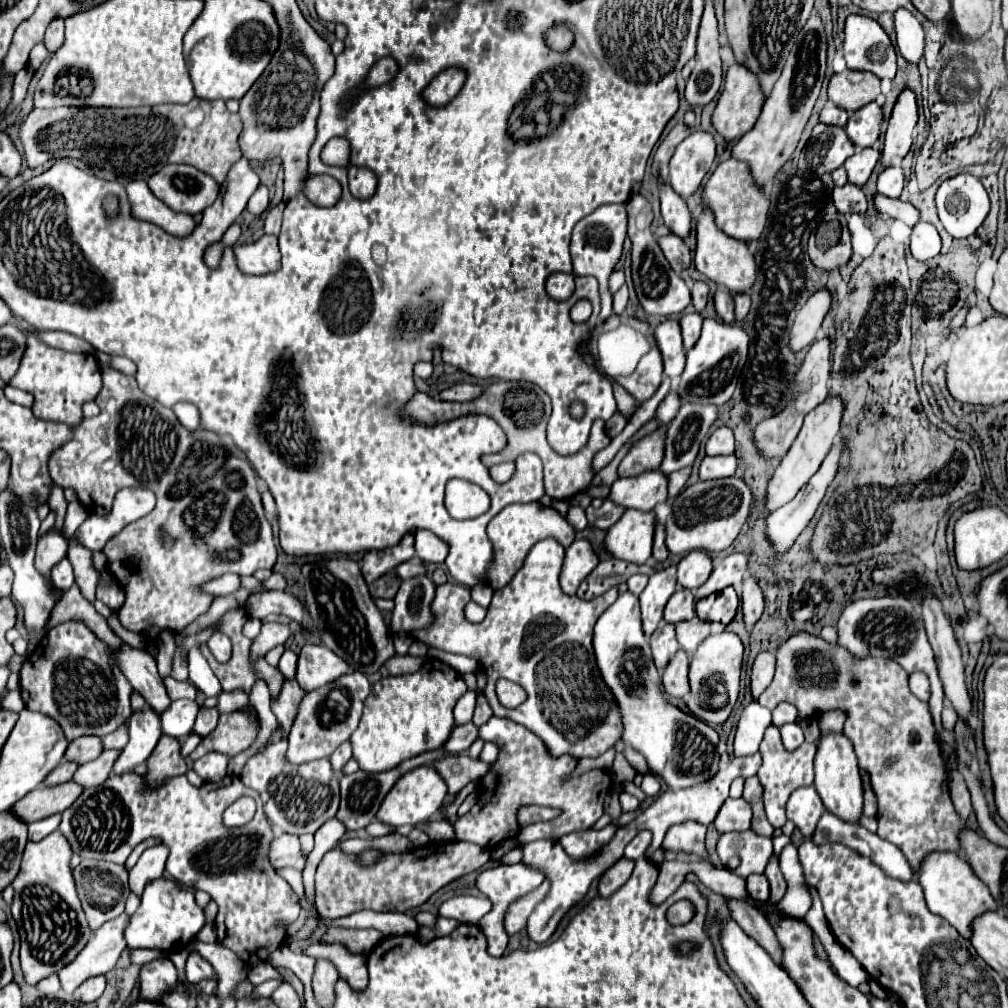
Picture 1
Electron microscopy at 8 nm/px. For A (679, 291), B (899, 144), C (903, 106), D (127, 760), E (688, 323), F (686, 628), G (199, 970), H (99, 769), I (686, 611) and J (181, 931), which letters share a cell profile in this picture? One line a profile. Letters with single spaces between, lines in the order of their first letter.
A
B C
D
E
F
G
H
I
J

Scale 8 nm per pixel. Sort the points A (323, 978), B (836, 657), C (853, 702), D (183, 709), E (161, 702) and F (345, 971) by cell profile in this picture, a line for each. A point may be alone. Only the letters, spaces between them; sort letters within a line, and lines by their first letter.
A
B C
D
E
F

